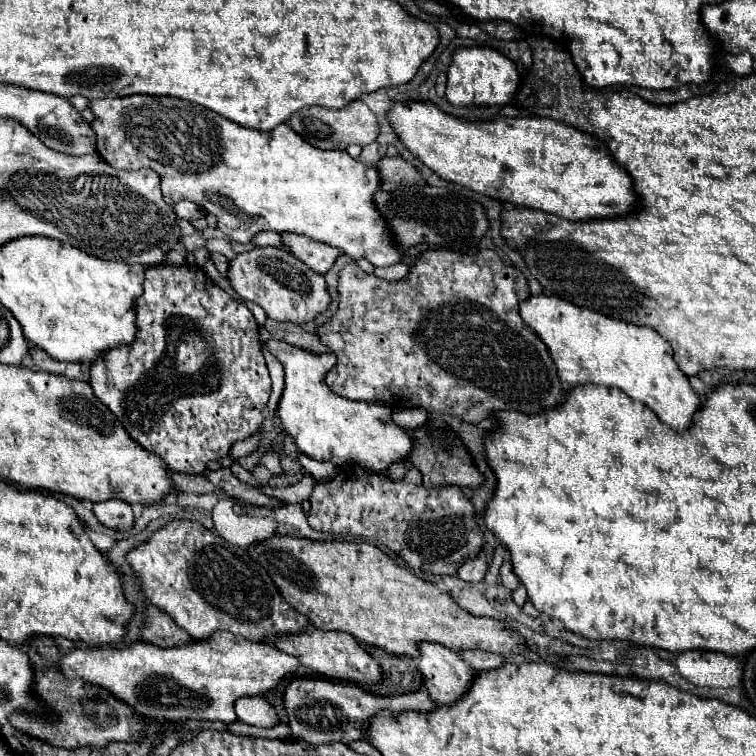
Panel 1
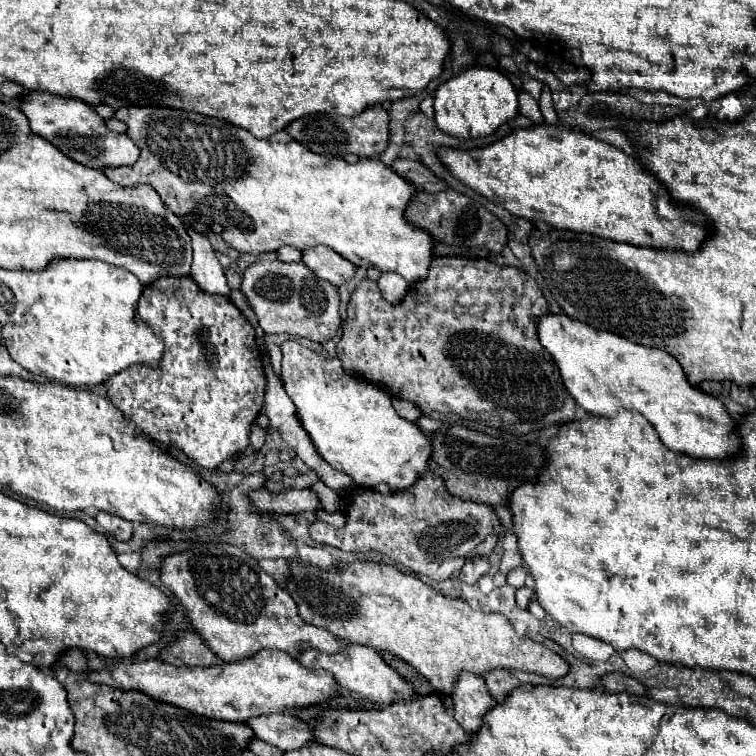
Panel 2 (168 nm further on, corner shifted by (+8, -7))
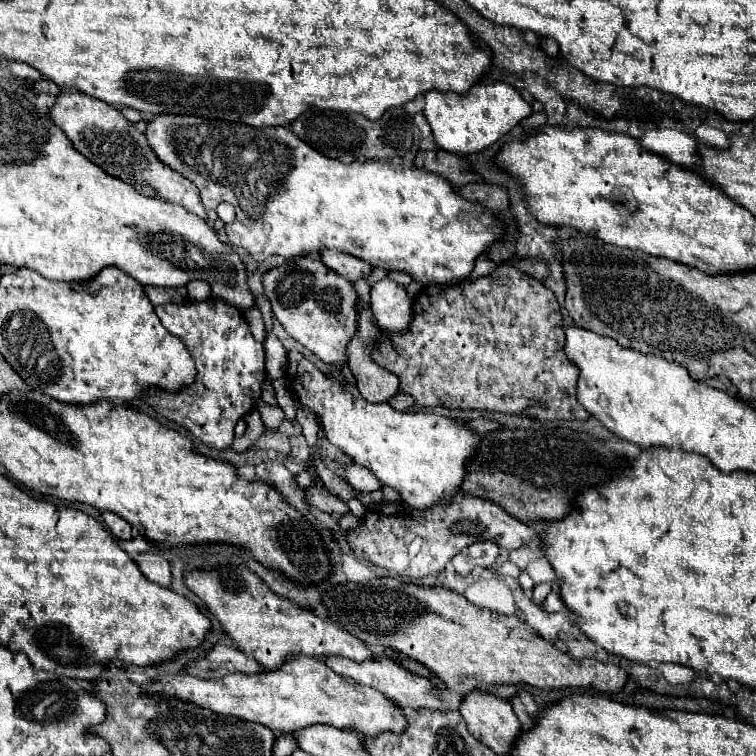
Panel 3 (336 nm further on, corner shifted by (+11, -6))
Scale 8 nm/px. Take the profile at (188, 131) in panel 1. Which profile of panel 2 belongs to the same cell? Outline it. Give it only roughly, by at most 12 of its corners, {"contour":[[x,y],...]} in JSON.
{"contour":[[171,107],[115,117],[141,157],[103,173],[199,205],[239,253],[325,245],[427,277],[419,189],[287,131]]}

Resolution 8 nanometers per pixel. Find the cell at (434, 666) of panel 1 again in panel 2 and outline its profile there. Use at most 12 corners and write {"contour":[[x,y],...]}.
{"contour":[[461,673],[455,719],[467,731],[481,729],[495,707],[485,679]]}

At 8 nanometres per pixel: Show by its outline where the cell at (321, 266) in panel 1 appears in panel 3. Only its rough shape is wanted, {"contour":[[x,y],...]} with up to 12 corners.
{"contour":[[340,250],[320,252],[320,260],[350,282],[372,270],[354,256]]}

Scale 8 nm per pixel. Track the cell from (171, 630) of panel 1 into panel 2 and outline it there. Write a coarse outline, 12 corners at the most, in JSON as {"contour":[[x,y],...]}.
{"contour":[[193,633],[161,653],[177,667],[211,667],[223,663]]}

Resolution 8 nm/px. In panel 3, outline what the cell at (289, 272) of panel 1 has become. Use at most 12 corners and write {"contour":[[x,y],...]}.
{"contour":[[320,260],[262,274],[284,330],[346,362],[356,290]]}

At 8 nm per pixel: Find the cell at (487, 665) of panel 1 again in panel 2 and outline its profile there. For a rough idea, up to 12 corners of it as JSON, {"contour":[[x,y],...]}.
{"contour":[[509,671],[487,673],[485,681],[491,695],[501,703],[521,687]]}

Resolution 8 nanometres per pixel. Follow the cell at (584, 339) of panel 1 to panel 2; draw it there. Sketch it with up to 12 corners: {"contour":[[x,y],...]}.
{"contour":[[567,315],[539,341],[595,417],[639,411],[675,453],[727,459],[739,421],[675,357]]}

